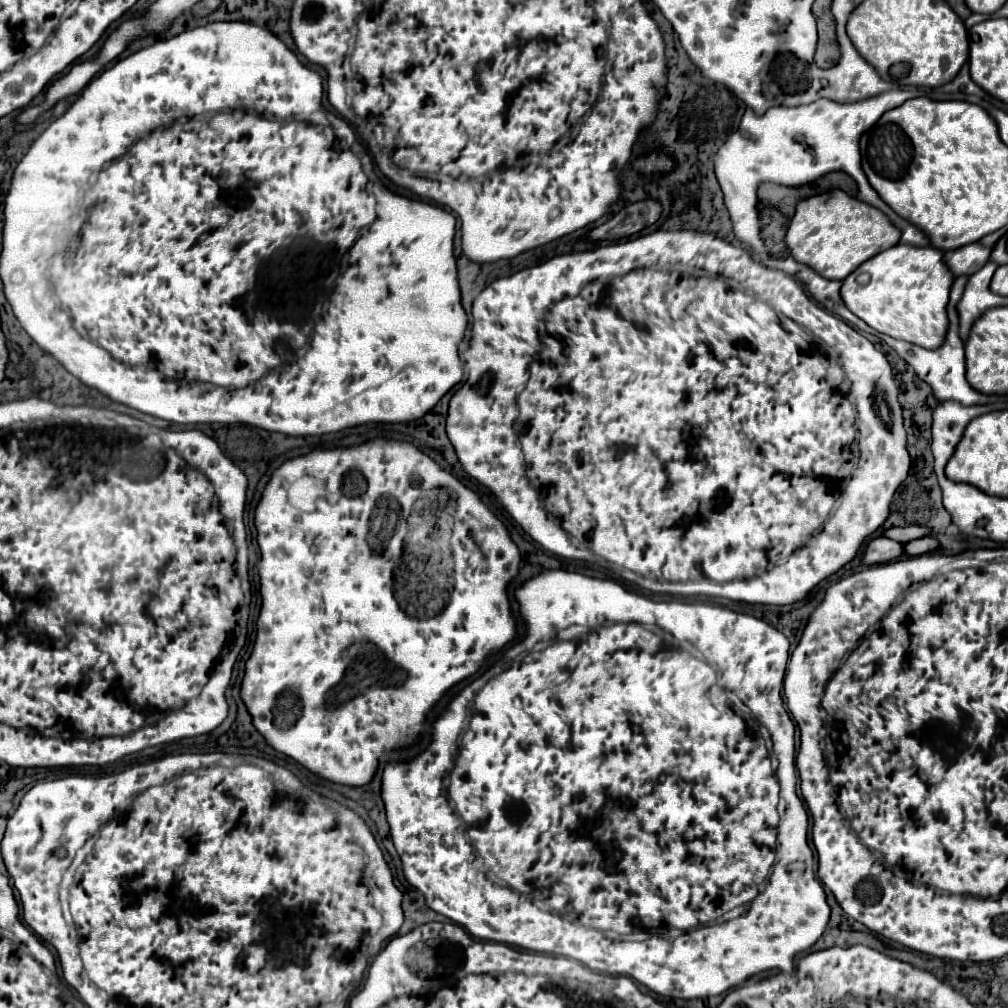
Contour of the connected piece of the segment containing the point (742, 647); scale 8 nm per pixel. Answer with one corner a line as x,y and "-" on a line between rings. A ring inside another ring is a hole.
564,569
540,571
538,575
530,577
520,587
516,587
514,597
520,607
520,619
524,623
526,635
514,643
510,653
502,655
502,663
504,663
504,657
512,657
512,653
520,653
518,659
514,659
514,663
510,667
500,665
500,661
498,661
490,669
486,669
480,677
476,677
472,683
468,683
456,695
456,699
452,699
448,703
448,707
438,715
436,723
432,723
430,745
422,753
412,757
408,761
408,765
390,761
382,773
382,801
384,801
384,809
386,809
386,819
390,823
390,835
392,835
394,847
400,855
406,881
424,895
426,905
432,911
448,917
452,923
458,923
476,939
498,941
516,951
542,955
542,957
562,957
562,959
570,959
570,963
574,963
574,961
578,963
578,975
562,975
562,971
510,971
510,973
526,973
526,975
538,973
538,975
546,975
546,977
560,975
564,979
572,979
572,981
580,981
580,983
586,981
592,985
602,985
602,987
610,989
612,995
614,995
614,991
618,991
620,977
622,977
622,979
630,979
636,987
638,987
638,983
642,983
650,991
664,995
664,997
706,999
706,997
724,995
730,989
738,989
750,977
762,975
766,971
774,971
774,969
780,969
784,973
794,971
792,959
796,957
796,953
808,951
820,939
820,935
824,933
828,919
830,919
830,907
826,903
826,893
823,889
823,886
826,885
818,877
818,863
814,863
813,852
806,841
808,815
806,815
802,801
796,795
796,781
798,781
794,739
796,726
790,714
786,713
784,701
782,701
782,679
784,679
790,655
789,640
778,629
768,625
766,621
760,621
752,615
736,612
719,604
674,598
656,601
642,593
628,591
612,579
588,577
588,575
564,571
-
574,623
594,625
596,629
592,631
592,635
584,635
576,643
574,641
552,641
542,651
532,651
532,645
538,643
540,639
552,639
558,631
558,625
574,625
-
772,659
774,661
778,659
776,663
780,663
780,667
774,667
-
474,691
478,691
478,695
474,697
474,705
472,705
474,715
472,715
466,731
462,733
462,727
468,721
466,707
472,701
-
751,717
756,717
770,731
773,743
771,754
775,758
775,763
778,763
775,765
775,771
772,771
770,753
766,749
764,739
746,727
745,721
-
448,773
450,773
448,793
452,801
456,803
456,813
460,815
460,819
464,823
458,821
458,817
452,813
452,809
446,801
446,795
444,795
444,779
448,777
-
778,821
780,821
780,825
777,827
778,836
774,848
774,831
776,831
774,823
778,823
-
466,833
468,833
470,843
466,839
-
474,851
478,853
478,857
482,857
486,861
486,869
494,869
494,875
500,881
504,881
508,887
514,887
516,891
526,893
526,895
506,895
502,891
502,887
492,885
492,881
488,881
486,877
480,877
478,874
481,872
483,863
474,863
474,859
476,859
-
774,852
775,855
778,855
776,856
778,860
774,865
772,877
766,885
766,891
762,895
756,895
760,881
766,879
768,867
774,863
-
736,903
748,903
745,905
747,906
746,913
742,917
738,917
734,921
710,925
724,913
732,911
736,907
-
670,929
690,931
690,937
666,937
-
600,931
604,933
614,931
618,935
648,931
650,935
654,935
654,937
650,937
650,941
652,939
656,939
656,941
654,943
610,941

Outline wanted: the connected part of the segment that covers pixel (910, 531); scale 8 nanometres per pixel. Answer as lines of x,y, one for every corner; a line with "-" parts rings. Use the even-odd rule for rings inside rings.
892,527
892,529
884,531
884,537
896,539
898,543
908,543
908,541
924,537
928,533
930,533
930,529
922,529
922,527

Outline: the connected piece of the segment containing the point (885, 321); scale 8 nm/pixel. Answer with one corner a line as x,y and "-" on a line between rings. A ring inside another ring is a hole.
898,243
864,261
850,273
842,281
842,299
846,307
872,329
924,349
936,349
944,343
948,331
946,305
952,283
954,275
942,261
940,249
-
864,271
870,275
870,283
858,285
856,277

